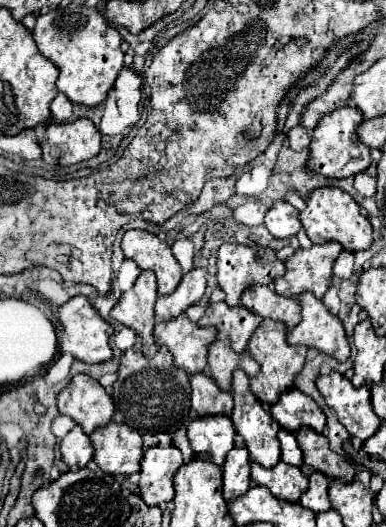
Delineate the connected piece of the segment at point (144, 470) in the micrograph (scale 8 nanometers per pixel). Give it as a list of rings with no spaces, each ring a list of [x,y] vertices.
[[[175,445],[165,449],[151,447],[145,451],[141,459],[141,499],[147,505],[163,505],[169,503],[175,495],[173,477],[175,471],[183,465],[181,451]]]

